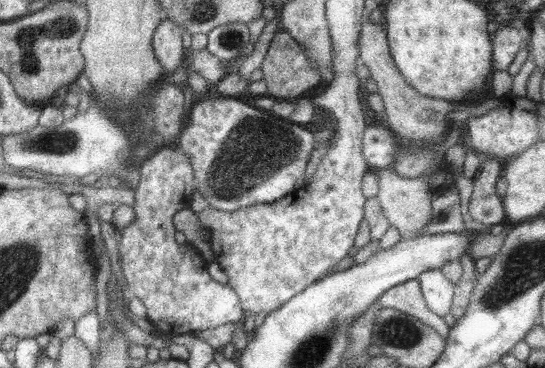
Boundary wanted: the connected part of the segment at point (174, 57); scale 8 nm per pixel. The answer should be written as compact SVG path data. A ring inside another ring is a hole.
M164 17L153 36L154 54L163 71L171 75L184 65L183 31L176 22Z

